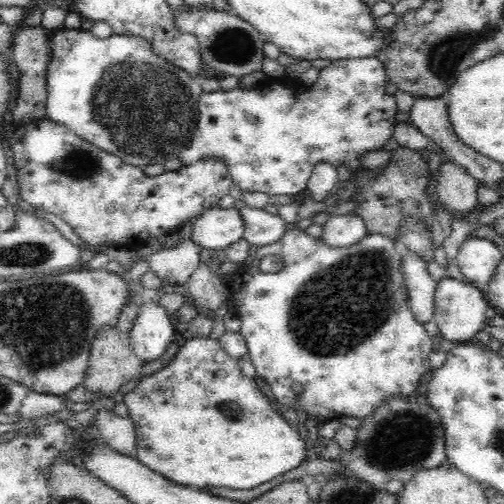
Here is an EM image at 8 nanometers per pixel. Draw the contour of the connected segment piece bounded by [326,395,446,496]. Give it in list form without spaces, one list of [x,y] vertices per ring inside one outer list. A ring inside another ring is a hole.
[[[390,395],[383,397],[375,409],[361,419],[362,424],[356,430],[356,446],[352,450],[341,450],[340,458],[336,460],[340,470],[328,476],[326,482],[358,479],[375,490],[396,496],[405,490],[405,484],[419,470],[436,468],[446,458],[441,416],[428,402],[421,404],[408,401],[405,396]]]

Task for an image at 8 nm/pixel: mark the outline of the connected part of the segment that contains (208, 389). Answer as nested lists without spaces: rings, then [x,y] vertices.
[[[191,337],[189,339],[186,339],[180,344],[180,348],[178,353],[176,354],[176,357],[174,360],[166,366],[166,368],[159,370],[153,374],[150,374],[146,377],[139,377],[138,384],[129,392],[123,395],[123,402],[127,406],[128,416],[133,420],[133,424],[135,425],[135,434],[136,434],[136,448],[135,448],[135,454],[137,459],[144,464],[144,466],[147,466],[151,471],[157,472],[159,475],[165,476],[173,483],[176,483],[178,485],[184,485],[188,487],[192,487],[194,489],[203,489],[203,488],[216,488],[216,486],[227,486],[228,488],[236,488],[236,490],[248,490],[248,488],[256,488],[256,486],[260,486],[260,484],[264,484],[264,482],[268,482],[268,480],[272,480],[272,478],[278,478],[278,476],[282,476],[282,474],[286,474],[286,472],[290,472],[290,470],[294,470],[297,466],[300,466],[302,462],[304,462],[304,458],[306,458],[306,455],[309,453],[307,451],[307,448],[310,447],[306,436],[303,432],[303,430],[293,430],[289,424],[284,419],[283,415],[278,413],[277,409],[274,409],[274,406],[268,401],[268,397],[262,393],[262,390],[258,387],[258,384],[256,381],[252,378],[246,377],[240,371],[240,366],[238,365],[238,361],[232,359],[221,347],[221,344],[219,343],[218,339],[210,339],[209,337]]]

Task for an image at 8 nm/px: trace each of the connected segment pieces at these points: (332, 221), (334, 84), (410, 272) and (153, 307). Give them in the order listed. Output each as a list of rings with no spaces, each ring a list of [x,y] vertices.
[[[349,213],[347,215],[330,216],[325,224],[322,224],[322,239],[326,244],[334,247],[347,247],[356,244],[367,235],[364,219]]]
[[[368,57],[331,61],[329,66],[319,70],[318,78],[312,84],[285,77],[278,80],[266,78],[253,90],[238,86],[233,90],[203,93],[199,99],[194,136],[179,159],[184,165],[189,165],[205,157],[220,157],[228,165],[232,184],[242,191],[265,192],[270,196],[306,191],[318,162],[332,166],[346,164],[346,168],[356,174],[364,170],[358,162],[360,156],[368,150],[383,150],[397,126],[398,107],[395,98],[386,94],[387,80],[382,61],[378,57]]]
[[[410,253],[404,257],[405,288],[408,293],[407,310],[413,315],[413,319],[422,325],[434,320],[434,296],[437,288],[437,282],[428,274],[426,263],[419,256]]]
[[[153,299],[143,307],[142,313],[136,318],[135,324],[132,326],[128,336],[133,354],[143,364],[146,364],[153,360],[156,361],[165,354],[175,334],[175,327],[171,323],[167,311],[159,304],[159,299]]]

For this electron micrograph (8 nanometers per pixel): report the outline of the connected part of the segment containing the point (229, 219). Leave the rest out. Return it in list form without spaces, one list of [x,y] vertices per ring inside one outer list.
[[[214,206],[206,210],[193,222],[190,239],[202,248],[224,249],[238,242],[245,231],[245,220],[241,212],[232,208]]]

